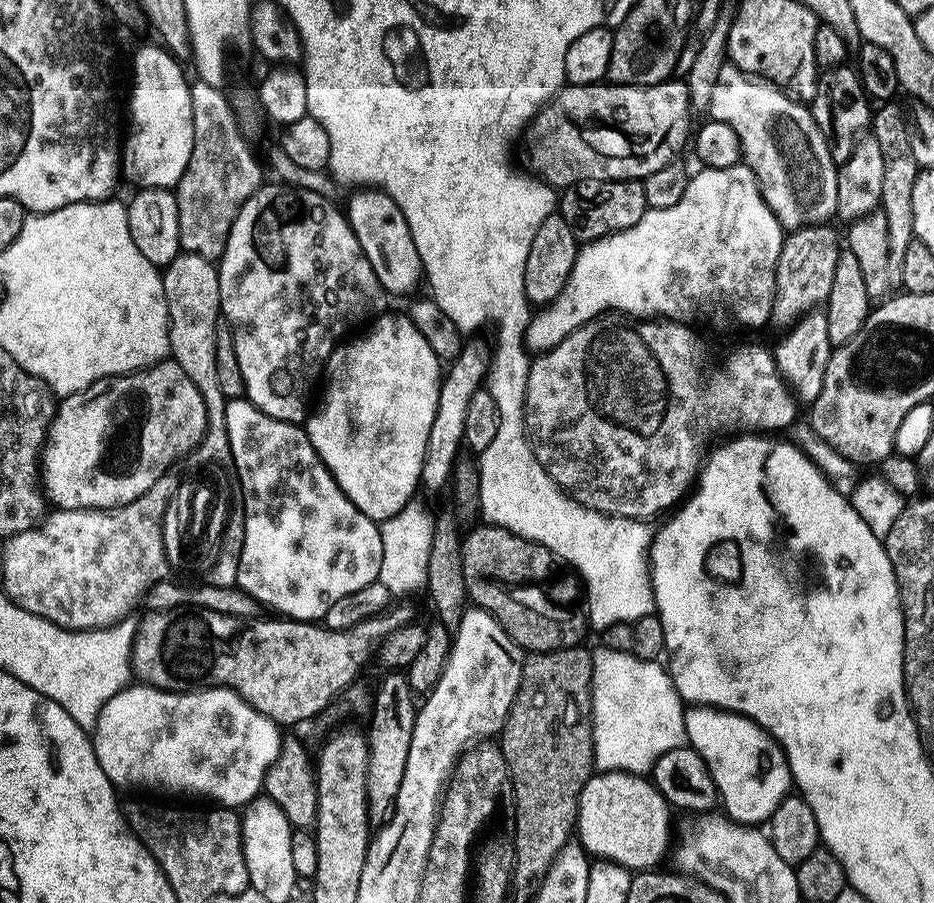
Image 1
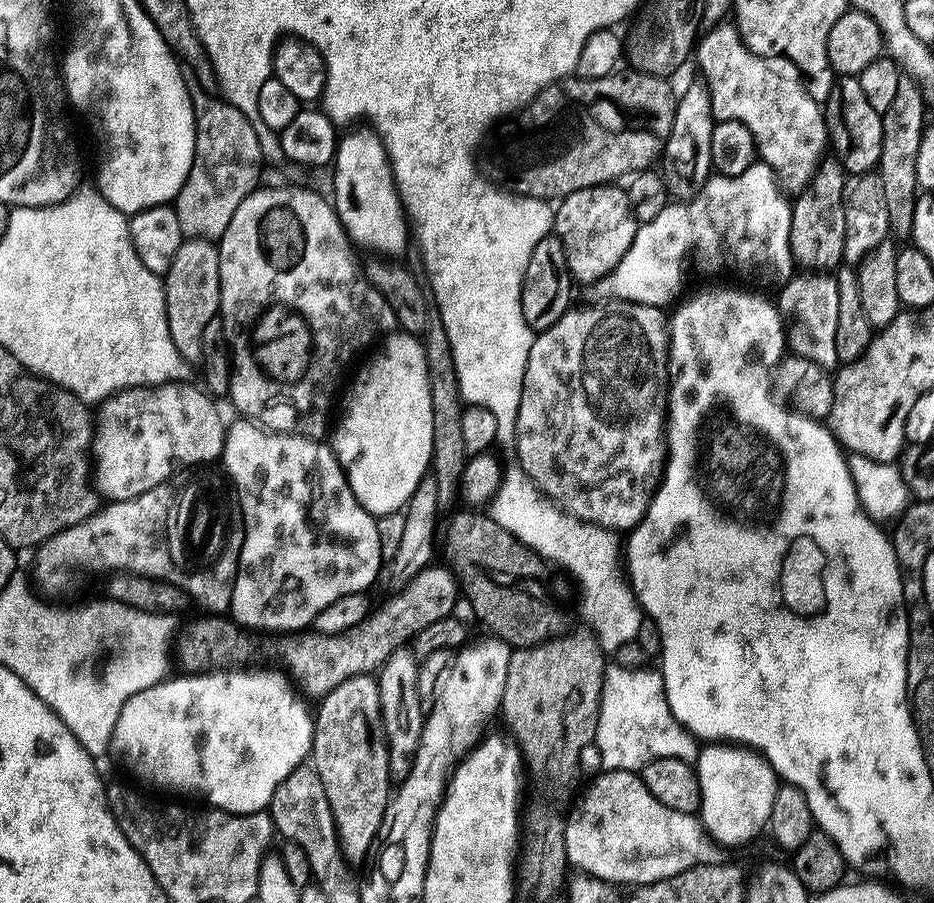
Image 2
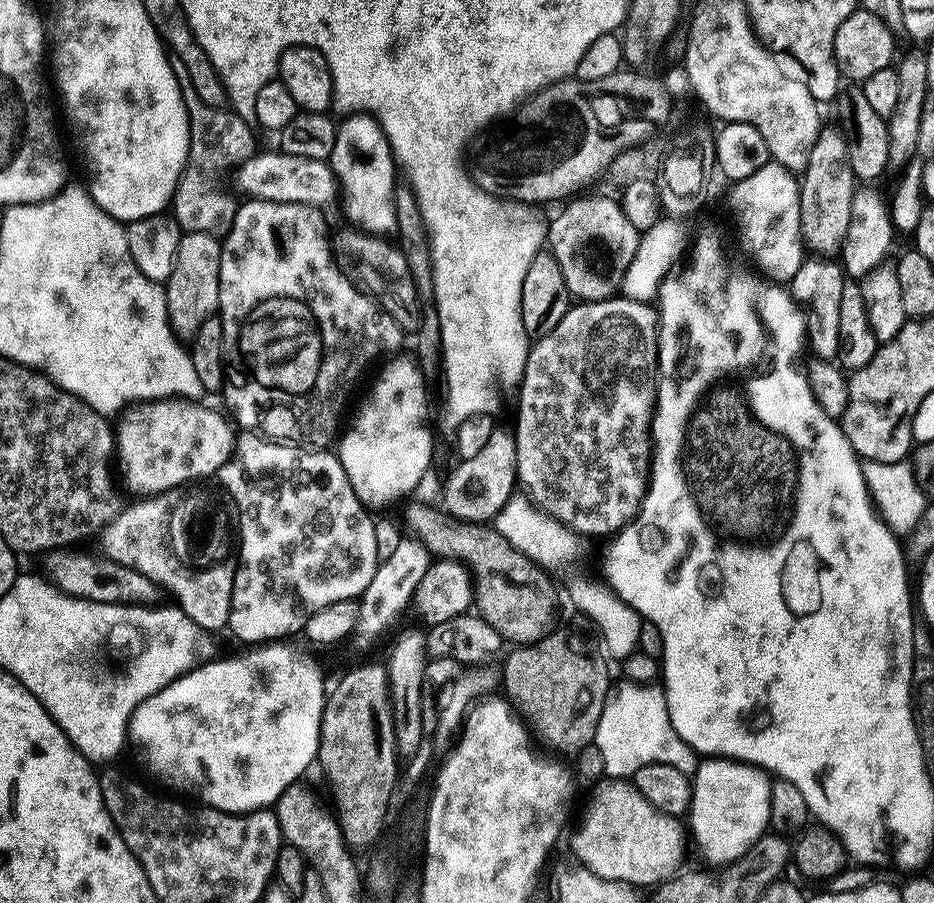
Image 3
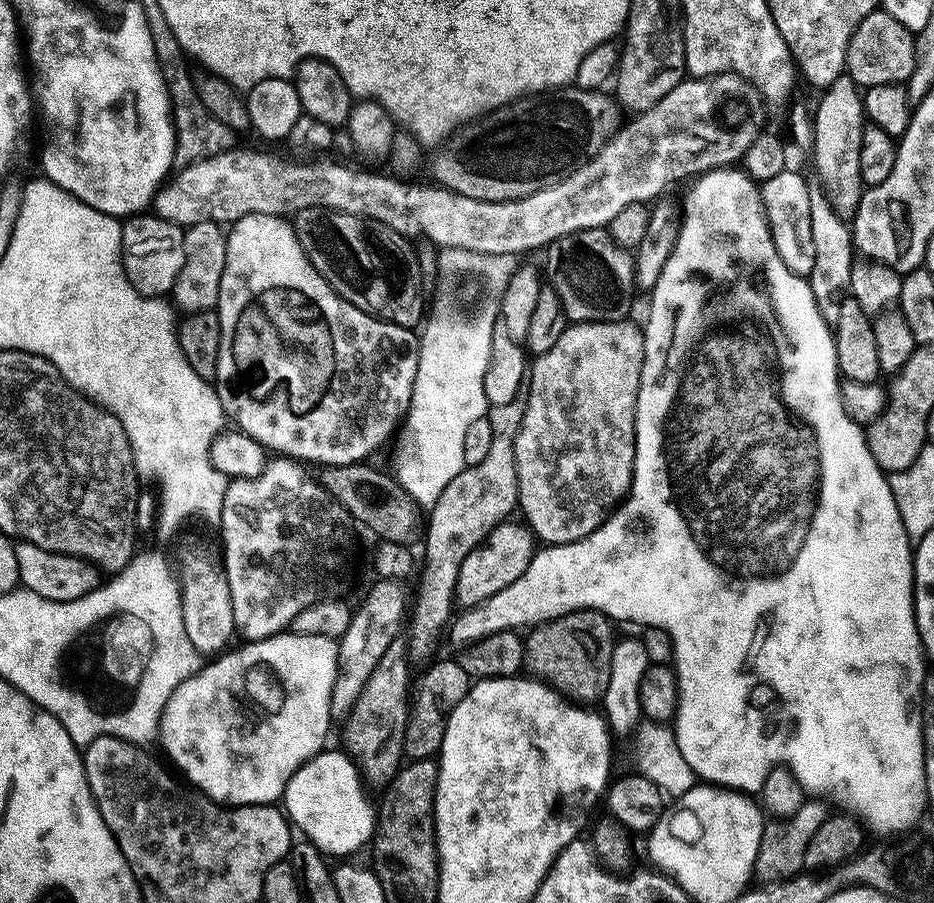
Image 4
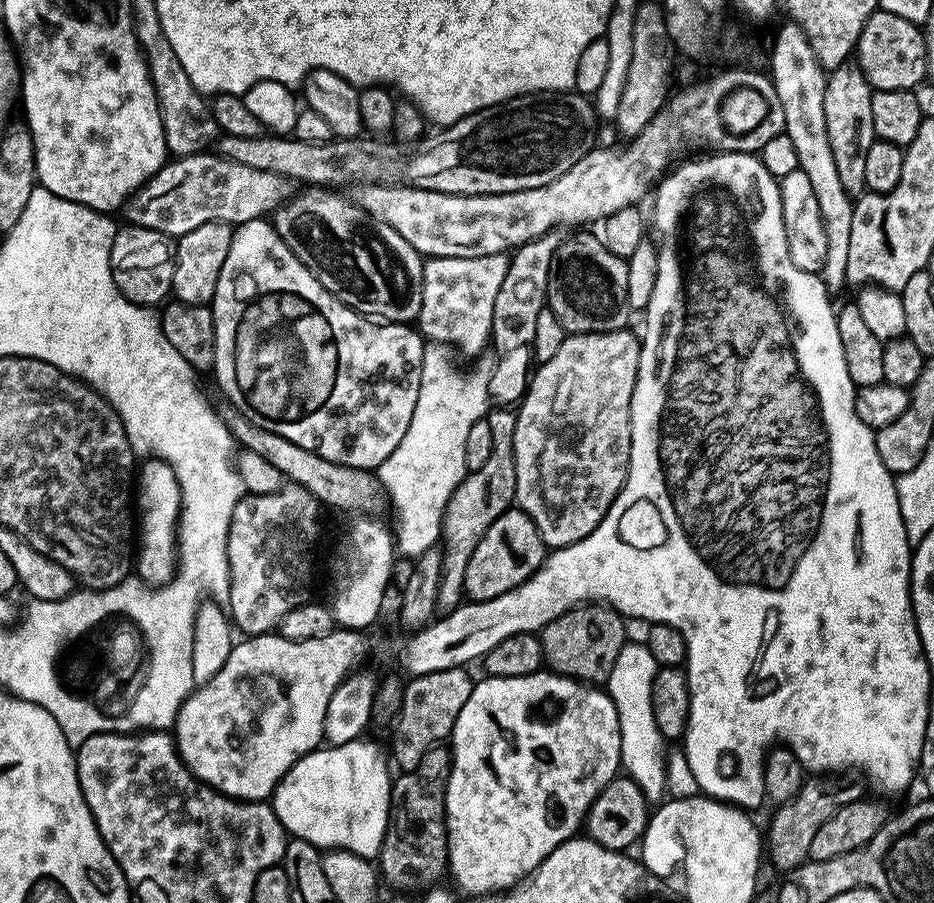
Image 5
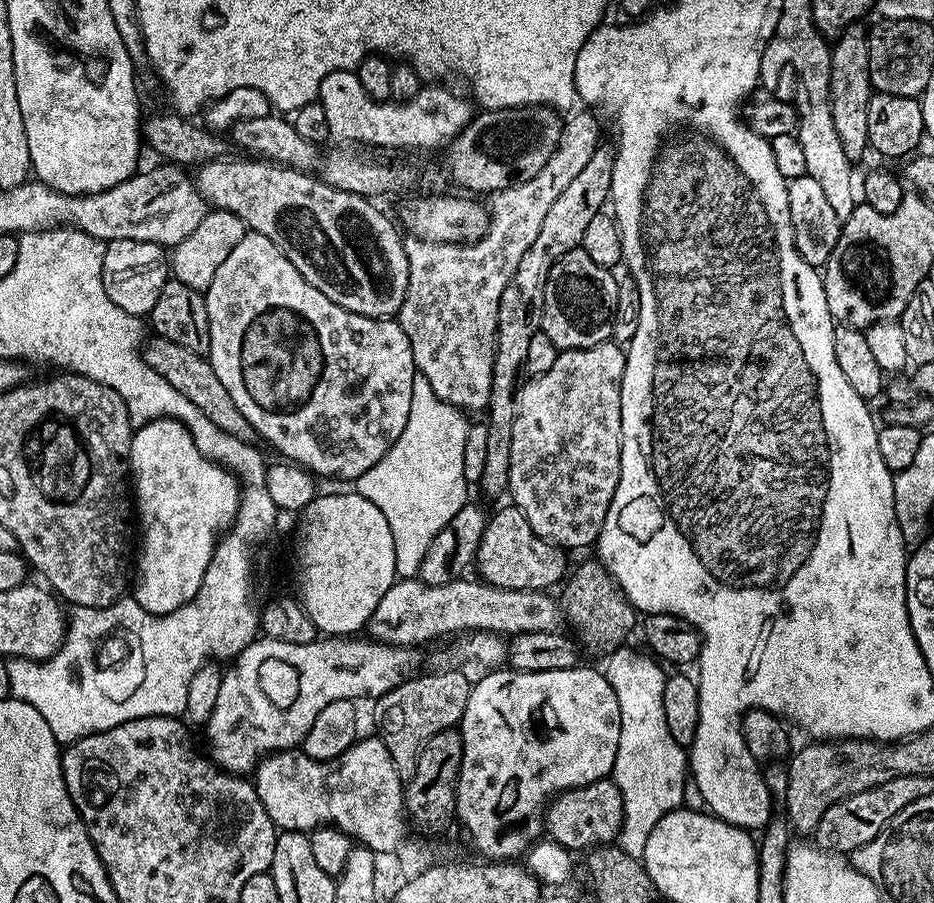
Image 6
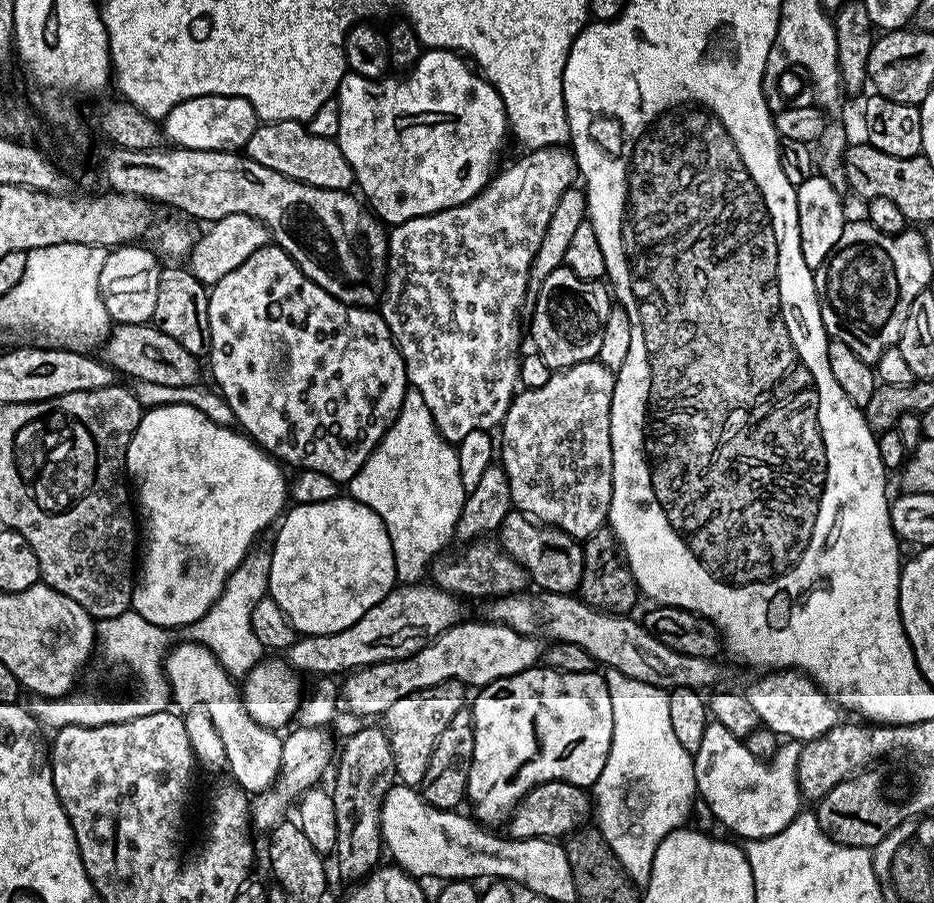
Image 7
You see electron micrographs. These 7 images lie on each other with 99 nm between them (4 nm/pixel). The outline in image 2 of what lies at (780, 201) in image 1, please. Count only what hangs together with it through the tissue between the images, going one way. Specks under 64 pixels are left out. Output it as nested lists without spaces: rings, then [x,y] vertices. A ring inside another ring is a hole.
[[[721,22],[716,27],[707,29],[695,45],[694,56],[695,59],[700,59],[700,64],[708,75],[706,83],[708,91],[712,93],[712,115],[717,121],[737,120],[748,127],[750,134],[756,140],[759,159],[771,166],[781,189],[789,188],[792,194],[796,194],[807,188],[825,155],[823,152],[826,152],[828,144],[828,129],[824,127],[821,105],[812,100],[808,91],[801,85],[799,88],[794,81],[783,80],[768,65],[771,63],[767,59],[753,56],[752,52],[741,43],[739,32],[731,23]]]

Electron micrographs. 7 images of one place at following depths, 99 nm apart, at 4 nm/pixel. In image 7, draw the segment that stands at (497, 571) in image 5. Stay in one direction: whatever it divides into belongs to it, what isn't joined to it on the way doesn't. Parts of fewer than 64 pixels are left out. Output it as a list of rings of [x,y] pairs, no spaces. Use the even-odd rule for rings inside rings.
[[[522,512],[508,513],[498,529],[498,543],[510,558],[517,560],[537,589],[546,592],[575,593],[584,573],[584,545],[557,528],[541,526]]]

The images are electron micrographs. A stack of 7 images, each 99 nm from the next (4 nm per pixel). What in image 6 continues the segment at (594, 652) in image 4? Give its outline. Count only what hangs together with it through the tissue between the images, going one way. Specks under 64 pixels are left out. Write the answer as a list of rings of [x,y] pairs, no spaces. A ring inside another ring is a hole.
[[[599,559],[584,560],[577,568],[575,565],[563,588],[564,593],[559,593],[558,599],[564,609],[564,619],[570,628],[572,624],[573,630],[576,631],[575,639],[581,645],[584,643],[586,647],[593,648],[596,652],[607,653],[609,650],[621,647],[625,643],[628,631],[635,624],[637,627],[636,609],[624,599],[620,585],[608,575]]]

